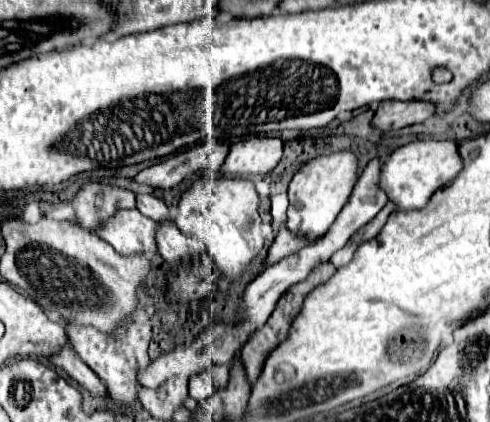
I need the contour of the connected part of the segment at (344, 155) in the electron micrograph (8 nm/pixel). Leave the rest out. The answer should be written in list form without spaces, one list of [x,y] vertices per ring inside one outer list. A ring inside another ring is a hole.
[[[332,152],[326,156],[316,156],[302,164],[302,168],[294,174],[288,188],[288,222],[286,226],[300,236],[324,236],[328,228],[334,224],[340,210],[348,204],[352,188],[358,180],[358,158],[348,152]]]

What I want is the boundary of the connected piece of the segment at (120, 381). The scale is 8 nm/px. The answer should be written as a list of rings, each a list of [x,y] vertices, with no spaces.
[[[144,294],[142,298],[138,298],[138,302],[142,302],[142,310],[138,310],[134,318],[128,318],[126,330],[114,330],[114,334],[102,334],[92,326],[78,326],[74,322],[64,322],[64,330],[66,334],[70,334],[70,346],[100,376],[100,380],[106,382],[106,388],[118,406],[134,404],[138,396],[136,370],[144,368],[150,362],[148,344],[152,338],[152,326],[150,326],[150,316],[146,314],[146,302],[150,302],[150,298],[146,298]]]

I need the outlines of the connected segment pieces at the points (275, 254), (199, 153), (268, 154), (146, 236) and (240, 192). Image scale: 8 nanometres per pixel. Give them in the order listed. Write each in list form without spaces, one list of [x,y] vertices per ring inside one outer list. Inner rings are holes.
[[[288,228],[280,230],[276,234],[272,246],[268,248],[268,258],[262,264],[262,270],[266,270],[270,264],[276,264],[276,262],[280,262],[282,258],[286,258],[290,254],[296,254],[300,248],[304,248],[304,246],[308,246],[312,242],[316,242],[316,238],[310,238],[310,242],[298,242],[298,238],[294,238],[294,234],[290,234]]]
[[[204,142],[200,146],[194,146],[186,152],[180,152],[164,162],[158,162],[148,168],[144,168],[134,178],[136,182],[146,182],[154,188],[172,188],[176,184],[180,184],[188,174],[194,174],[198,170],[204,168],[220,168],[226,154],[228,154],[228,146],[226,144],[218,144],[218,142]]]
[[[254,136],[244,142],[232,144],[227,156],[234,164],[240,164],[240,176],[248,174],[268,174],[282,158],[284,142],[270,136]]]
[[[118,210],[98,236],[106,240],[118,254],[132,256],[138,252],[146,252],[148,256],[156,254],[156,222],[150,222],[144,214],[134,210]]]
[[[200,176],[192,186],[182,194],[178,204],[178,214],[174,218],[176,226],[184,232],[186,238],[196,238],[206,246],[206,252],[214,258],[216,266],[224,272],[220,290],[226,290],[228,278],[240,276],[244,268],[258,256],[258,250],[264,244],[260,232],[258,216],[258,192],[254,182],[244,178],[222,178],[222,176]]]

